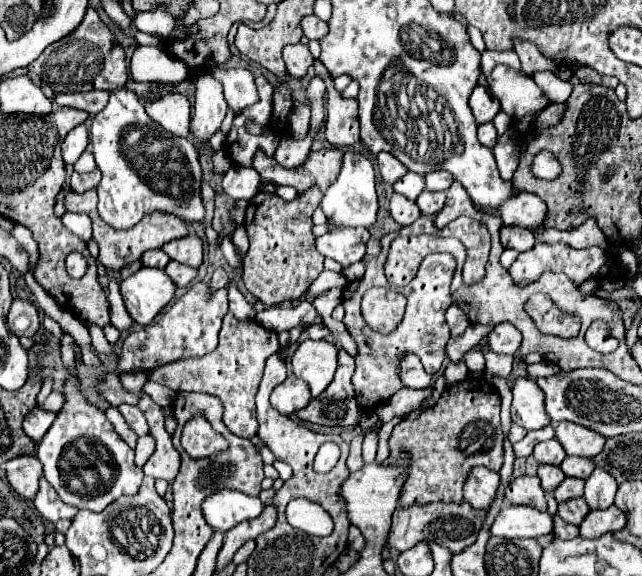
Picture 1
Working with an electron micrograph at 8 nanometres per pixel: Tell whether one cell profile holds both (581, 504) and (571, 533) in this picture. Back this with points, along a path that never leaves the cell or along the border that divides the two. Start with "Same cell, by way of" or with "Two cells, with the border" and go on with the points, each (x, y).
Two cells, with the border (557, 514), (559, 515), (559, 517), (561, 517), (561, 519), (564, 519), (567, 523), (572, 523), (573, 525), (578, 526)

